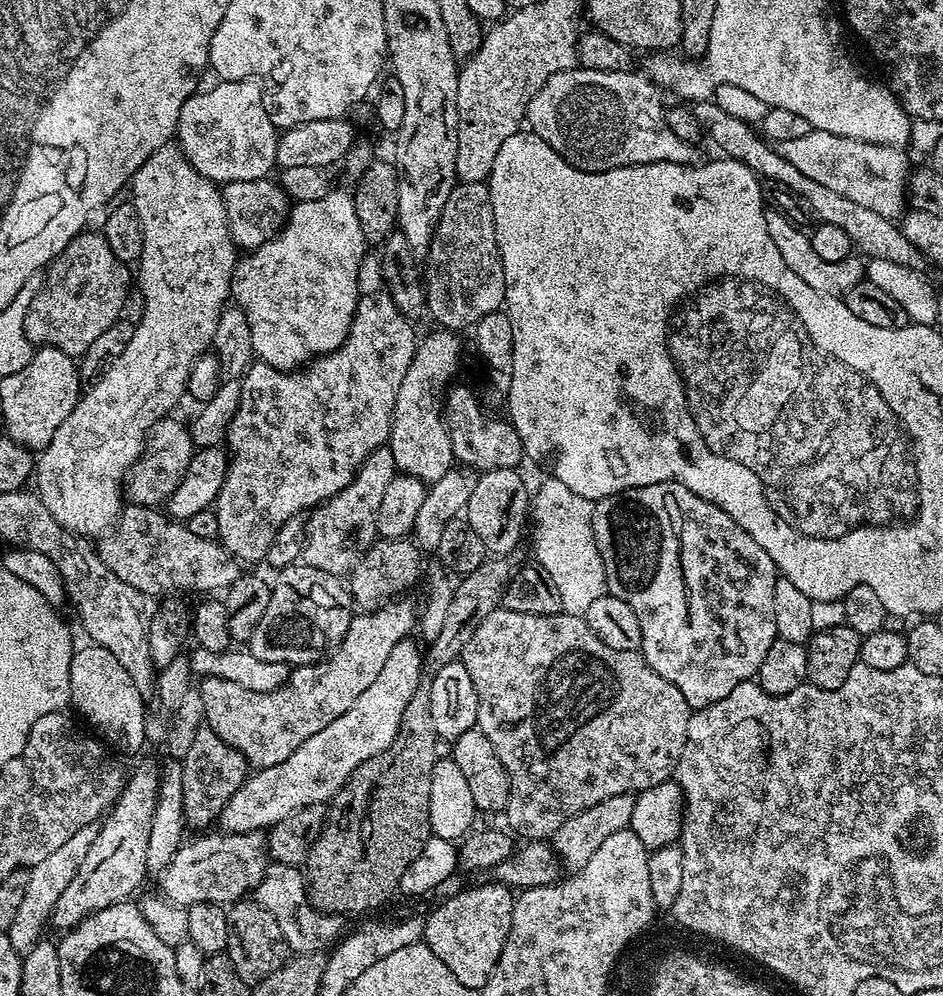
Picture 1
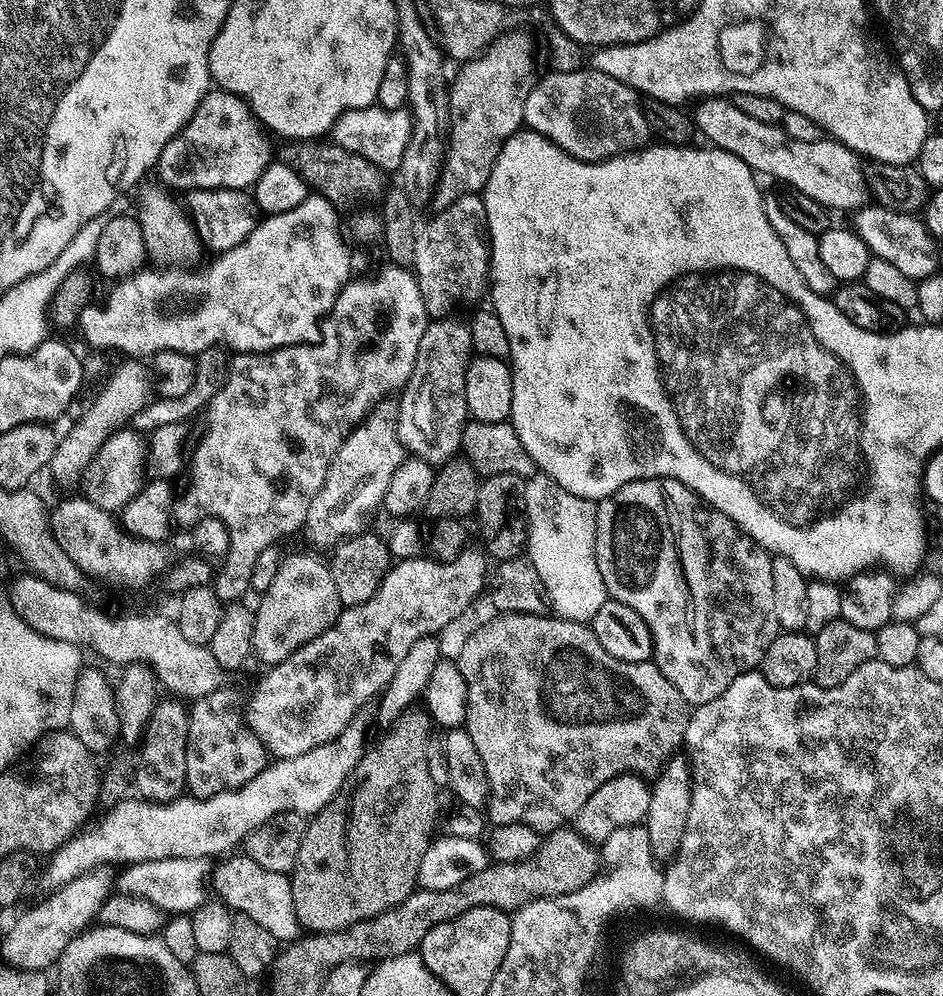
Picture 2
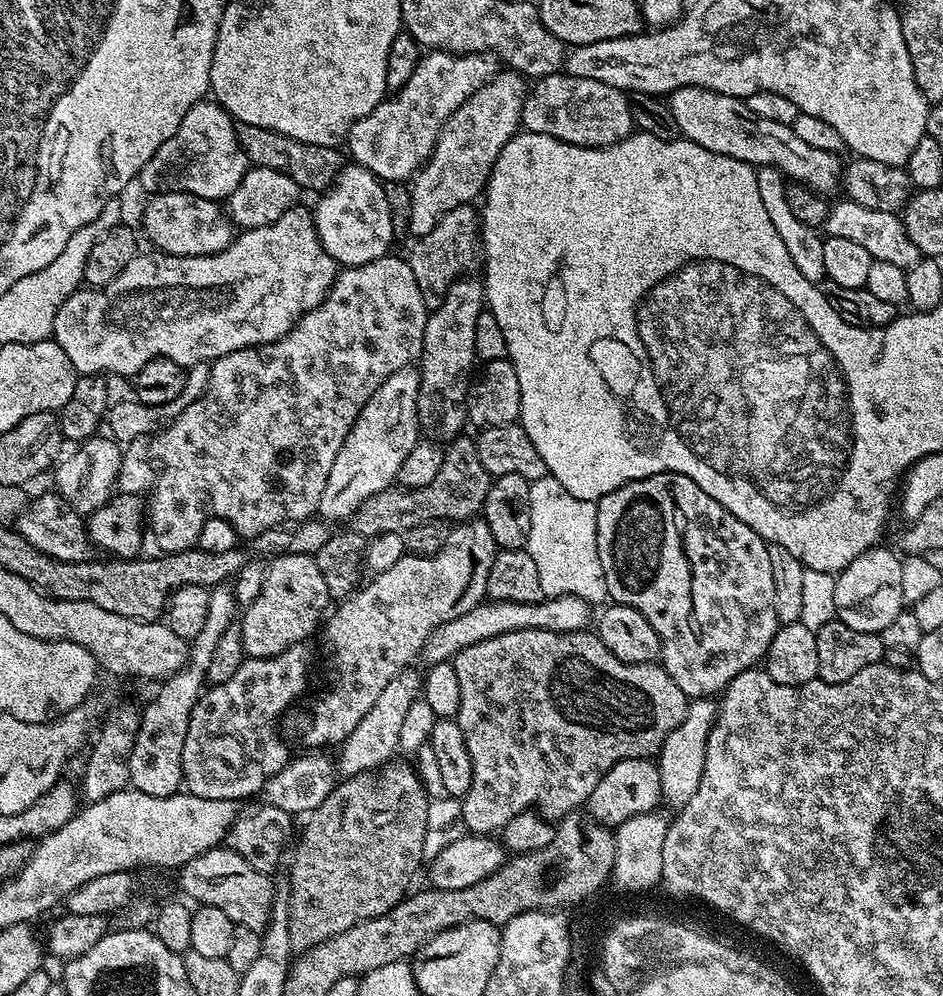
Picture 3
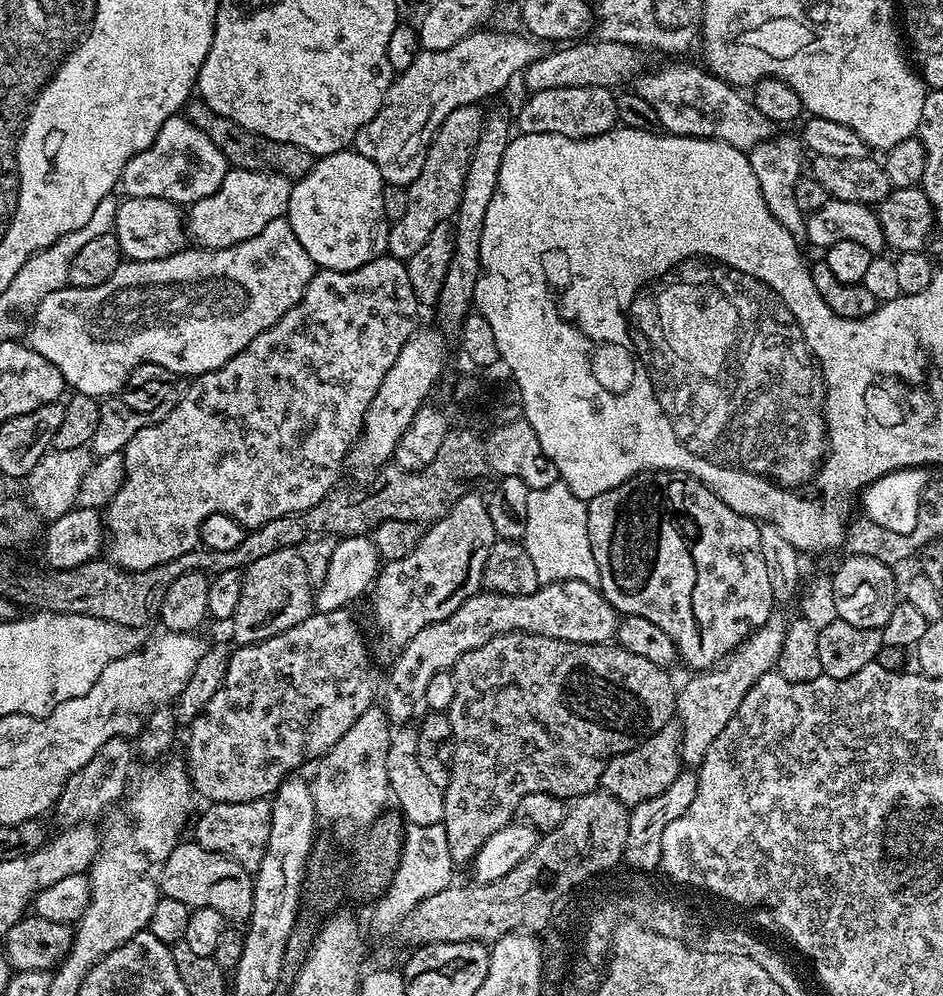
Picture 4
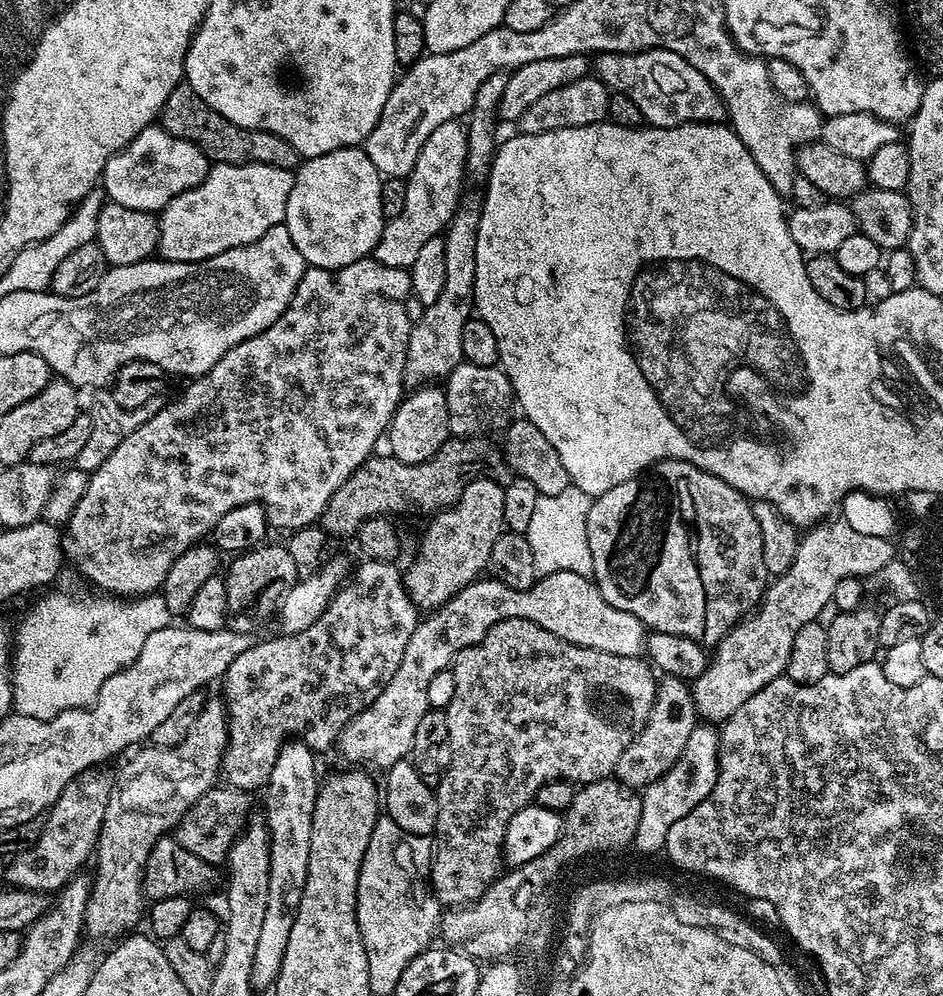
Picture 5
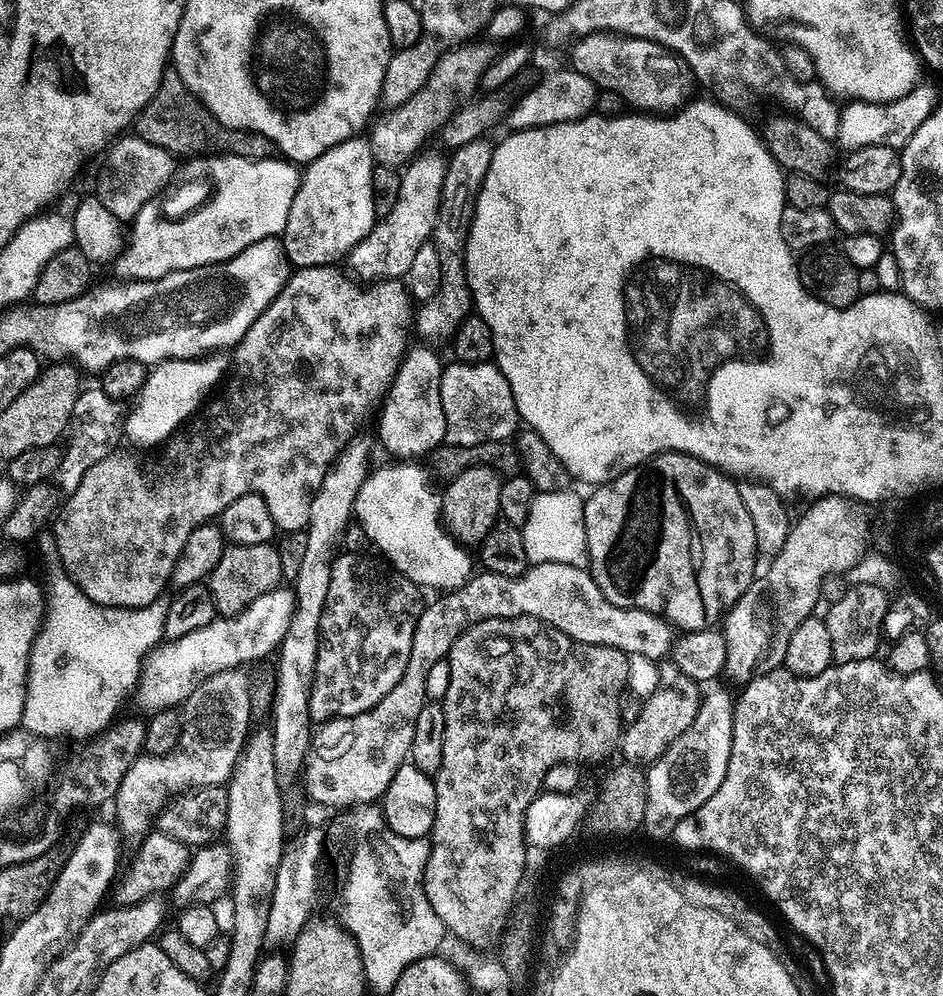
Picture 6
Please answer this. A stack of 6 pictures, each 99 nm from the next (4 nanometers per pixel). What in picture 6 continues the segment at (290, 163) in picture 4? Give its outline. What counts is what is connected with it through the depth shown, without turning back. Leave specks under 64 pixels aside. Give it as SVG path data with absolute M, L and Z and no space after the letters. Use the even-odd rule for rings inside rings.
M169 66L164 70L164 77L150 102L141 110L134 121L135 131L144 140L162 146L168 152L188 156L191 152L211 154L213 156L237 156L251 160L271 160L277 155L276 144L258 134L241 128L231 128L218 118L211 110L182 82L176 69Z

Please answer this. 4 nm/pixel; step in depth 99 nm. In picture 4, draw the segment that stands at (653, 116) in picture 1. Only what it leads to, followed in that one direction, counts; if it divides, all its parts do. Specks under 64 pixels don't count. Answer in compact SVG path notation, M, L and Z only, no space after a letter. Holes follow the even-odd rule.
M562 86L558 90L533 92L520 108L514 124L523 134L562 134L566 138L585 140L611 132L617 127L616 96L610 88Z

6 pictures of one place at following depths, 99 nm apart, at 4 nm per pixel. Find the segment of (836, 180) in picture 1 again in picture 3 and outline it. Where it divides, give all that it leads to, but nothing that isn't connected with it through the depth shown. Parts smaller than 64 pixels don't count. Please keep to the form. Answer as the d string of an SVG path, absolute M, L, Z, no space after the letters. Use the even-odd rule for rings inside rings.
M682 86L667 97L674 120L683 139L694 142L714 154L729 156L743 164L760 168L776 168L789 181L805 184L821 194L832 194L842 184L842 160L836 152L818 150L807 142L802 142L794 134L791 124L769 122L758 118L754 110L739 96L727 96L709 88Z

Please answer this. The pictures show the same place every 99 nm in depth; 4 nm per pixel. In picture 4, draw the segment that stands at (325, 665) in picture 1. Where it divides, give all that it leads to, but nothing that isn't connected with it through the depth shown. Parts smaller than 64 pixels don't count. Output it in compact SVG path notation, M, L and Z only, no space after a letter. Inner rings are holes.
M473 490L462 498L458 498L458 502L455 506L452 507L442 519L427 525L422 542L418 542L418 546L413 552L406 554L406 558L389 560L381 567L374 581L374 593L376 592L376 616L380 619L380 624L384 627L385 634L388 635L388 644L393 650L403 648L406 642L410 642L410 638L414 638L414 634L418 634L418 630L422 630L434 622L442 622L442 618L450 618L450 614L454 614L454 610L458 610L458 606L462 606L462 602L466 602L470 597L481 591L484 582L484 571L486 570L486 558L490 558L490 550L498 537L494 530L494 522L490 520L490 510L488 508L487 499L485 499L483 495L480 497L478 493L479 491Z

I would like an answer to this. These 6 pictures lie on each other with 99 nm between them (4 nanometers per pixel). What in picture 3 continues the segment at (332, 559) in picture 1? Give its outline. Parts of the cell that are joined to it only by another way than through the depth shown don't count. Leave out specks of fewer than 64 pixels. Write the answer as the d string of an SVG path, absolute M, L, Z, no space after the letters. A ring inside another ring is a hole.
M409 366L390 374L390 378L370 394L354 426L350 426L346 442L342 442L342 450L338 450L334 458L334 466L330 466L330 478L326 478L326 490L322 490L318 509L325 521L347 521L366 498L393 487L406 454L410 454L418 443L416 407L419 385L419 371Z

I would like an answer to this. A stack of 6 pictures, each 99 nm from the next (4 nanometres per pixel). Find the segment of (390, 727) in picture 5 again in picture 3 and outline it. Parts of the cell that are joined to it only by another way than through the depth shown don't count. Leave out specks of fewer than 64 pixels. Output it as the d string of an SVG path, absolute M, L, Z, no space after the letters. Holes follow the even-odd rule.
M554 596L533 604L501 600L481 602L478 606L474 606L474 610L466 610L466 614L458 614L458 618L450 618L450 622L442 622L442 626L434 629L424 643L422 660L425 660L425 665L428 666L443 660L451 661L462 650L466 650L466 646L474 646L486 638L514 630L537 628L555 632L582 632L589 627L593 619L591 611L593 612L593 609L588 601L577 596ZM588 619L590 619L589 624Z

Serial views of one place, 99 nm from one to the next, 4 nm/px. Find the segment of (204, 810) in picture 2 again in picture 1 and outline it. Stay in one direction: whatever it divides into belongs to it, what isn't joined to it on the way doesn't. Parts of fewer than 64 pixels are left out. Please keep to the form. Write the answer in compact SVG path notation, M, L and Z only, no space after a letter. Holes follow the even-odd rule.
M405 638L398 642L398 646L394 646L394 650L390 650L390 658L386 658L386 666L382 666L378 678L374 678L374 683L354 701L354 706L350 706L346 714L342 714L342 718L334 718L334 722L330 722L330 726L324 727L323 730L318 730L314 738L306 738L306 742L302 742L302 746L298 746L298 750L294 750L294 754L290 754L286 762L253 771L220 811L219 827L226 832L259 832L272 828L282 818L286 818L286 814L302 810L302 806L327 805L362 762L390 746L390 742L398 733L406 704L413 697L424 671L422 648L414 641L415 639Z

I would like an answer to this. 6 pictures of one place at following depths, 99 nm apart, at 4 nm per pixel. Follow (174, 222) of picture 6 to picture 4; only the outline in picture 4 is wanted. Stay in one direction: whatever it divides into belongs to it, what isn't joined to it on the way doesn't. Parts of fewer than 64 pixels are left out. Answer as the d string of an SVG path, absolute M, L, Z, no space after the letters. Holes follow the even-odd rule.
M232 168L222 178L222 186L196 201L186 212L186 232L202 248L229 248L246 238L254 238L287 213L293 181L273 172L251 172Z

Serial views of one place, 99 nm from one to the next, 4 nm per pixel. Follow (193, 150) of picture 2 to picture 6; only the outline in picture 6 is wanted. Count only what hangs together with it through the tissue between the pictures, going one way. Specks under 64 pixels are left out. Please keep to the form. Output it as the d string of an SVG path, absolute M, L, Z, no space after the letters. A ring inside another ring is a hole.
M124 134L107 149L108 161L100 172L98 195L120 221L131 221L146 202L157 199L173 183L177 157L139 134ZM172 180L172 181L171 181ZM170 183L168 186L167 184ZM165 187L165 188L164 188ZM164 188L164 189L163 189ZM161 191L161 192L160 192Z

